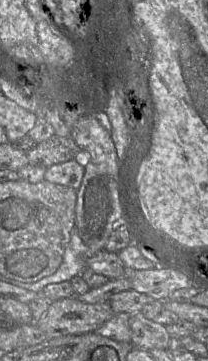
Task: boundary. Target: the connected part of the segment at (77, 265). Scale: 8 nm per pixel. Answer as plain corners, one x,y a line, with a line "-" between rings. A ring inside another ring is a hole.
74,225
70,239
64,250
62,263
58,270
54,274
44,277
37,282
23,283
21,287
42,294
45,286
70,281
73,277
80,275
86,266
87,258
89,258
89,250
83,243

